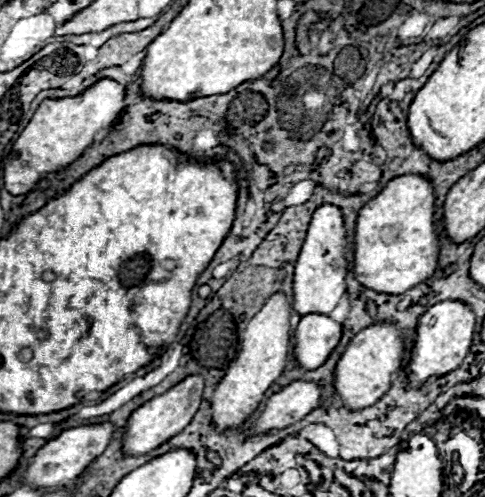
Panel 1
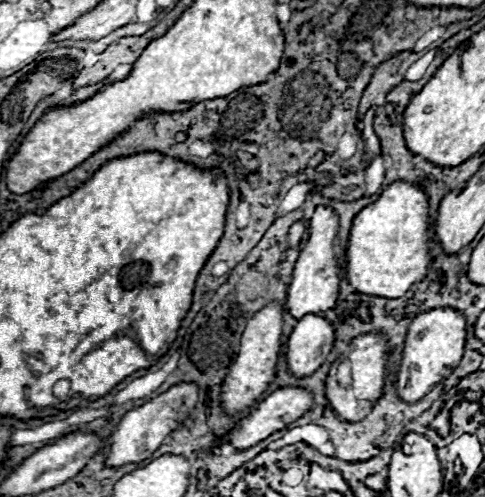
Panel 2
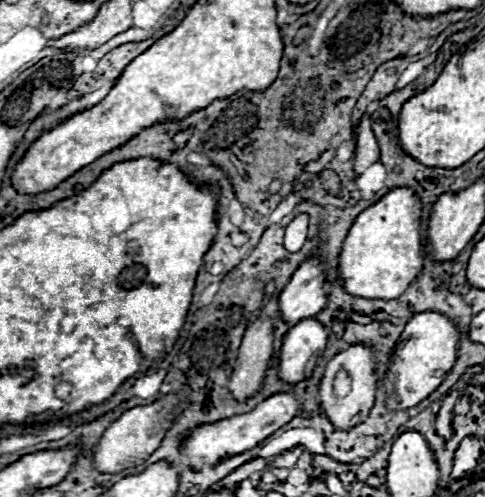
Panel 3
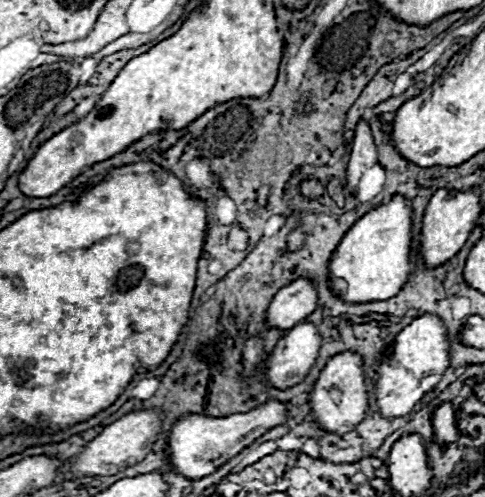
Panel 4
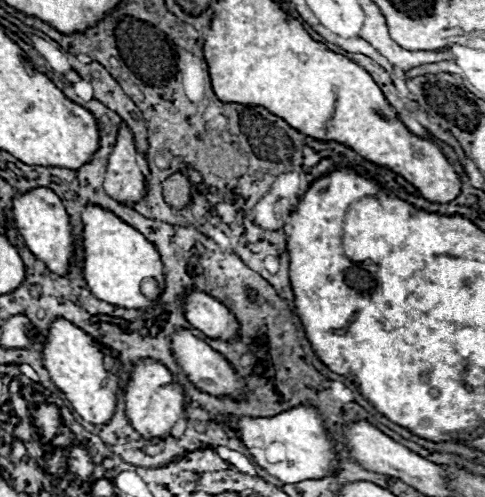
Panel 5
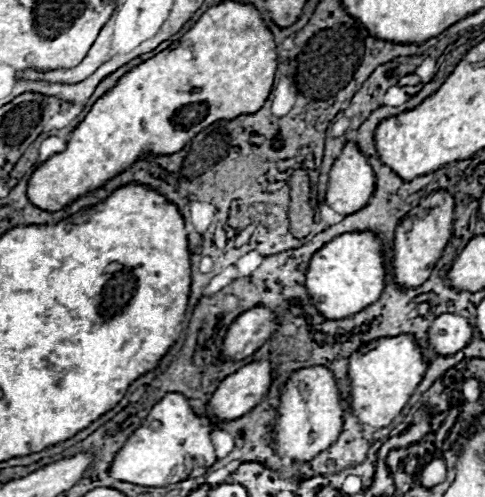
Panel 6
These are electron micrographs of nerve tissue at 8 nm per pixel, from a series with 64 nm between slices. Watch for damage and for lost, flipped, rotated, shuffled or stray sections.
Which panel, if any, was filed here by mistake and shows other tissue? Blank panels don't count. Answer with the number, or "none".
none

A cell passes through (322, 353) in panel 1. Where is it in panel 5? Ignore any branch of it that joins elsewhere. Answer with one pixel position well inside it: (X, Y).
(210, 373)

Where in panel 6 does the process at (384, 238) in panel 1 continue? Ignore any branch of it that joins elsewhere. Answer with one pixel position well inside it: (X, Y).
(348, 274)

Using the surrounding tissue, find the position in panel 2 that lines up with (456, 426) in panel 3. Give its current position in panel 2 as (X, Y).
(456, 426)

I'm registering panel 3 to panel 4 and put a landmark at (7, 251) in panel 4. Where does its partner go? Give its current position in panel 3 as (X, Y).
(7, 251)

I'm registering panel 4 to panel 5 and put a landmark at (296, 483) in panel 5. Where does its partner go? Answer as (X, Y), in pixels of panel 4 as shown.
(188, 483)

